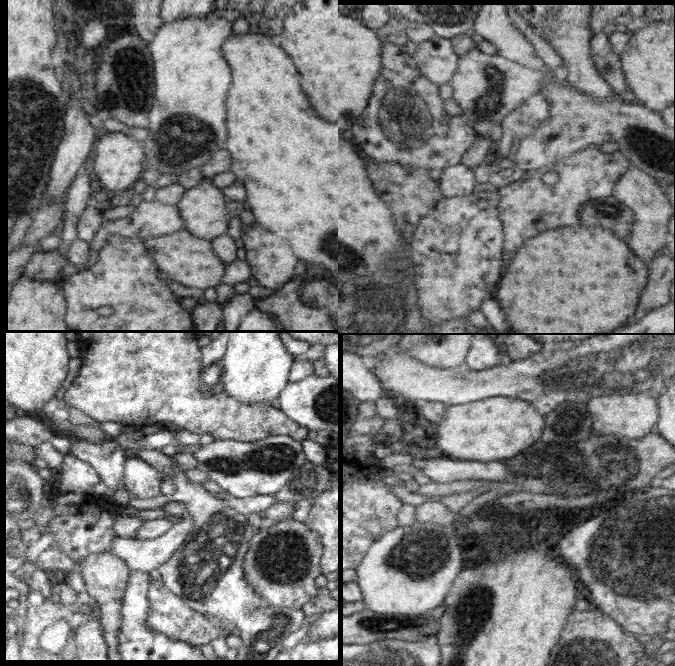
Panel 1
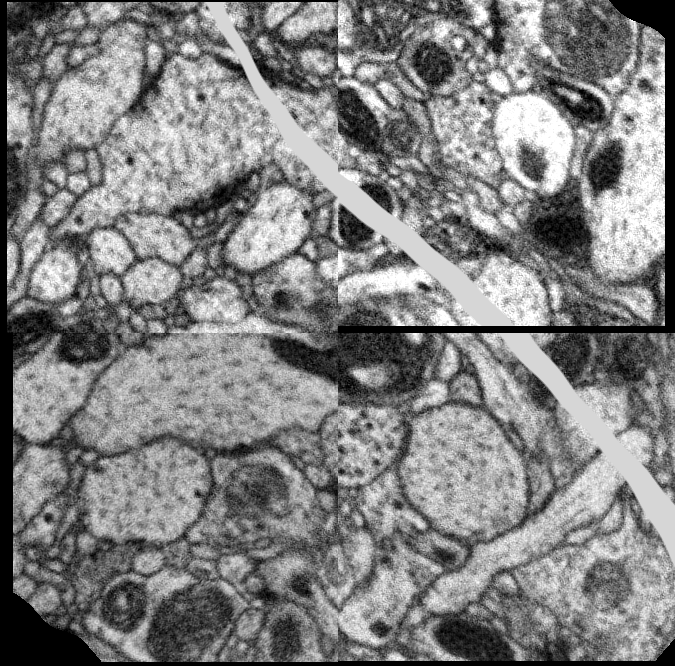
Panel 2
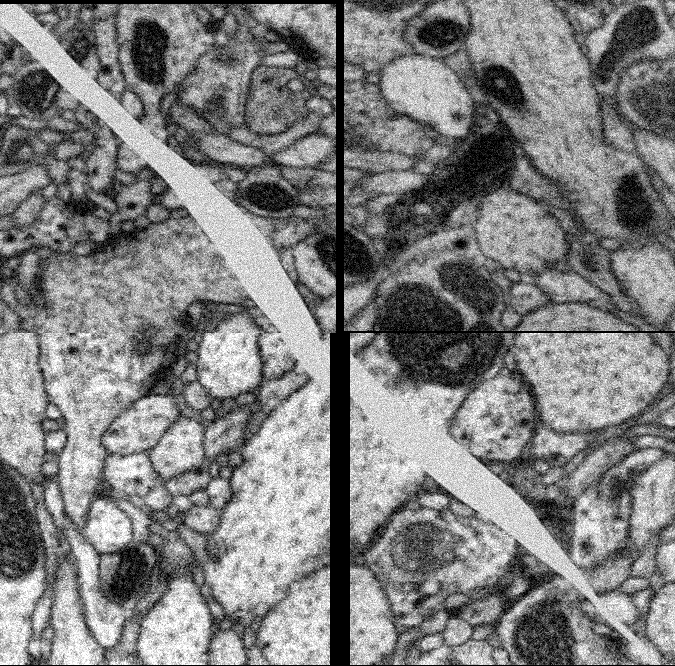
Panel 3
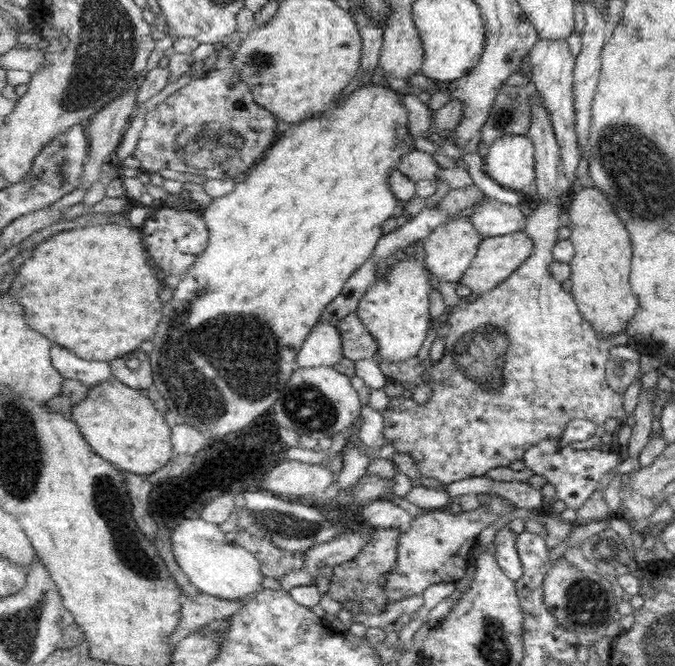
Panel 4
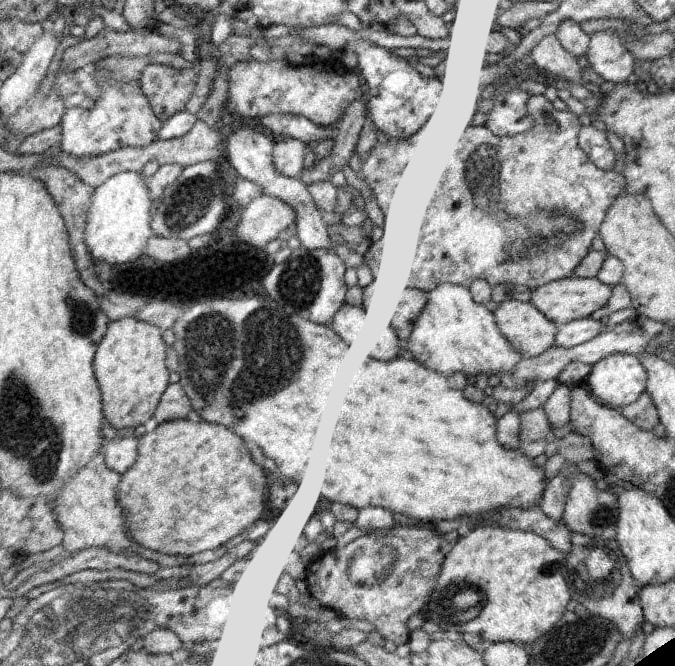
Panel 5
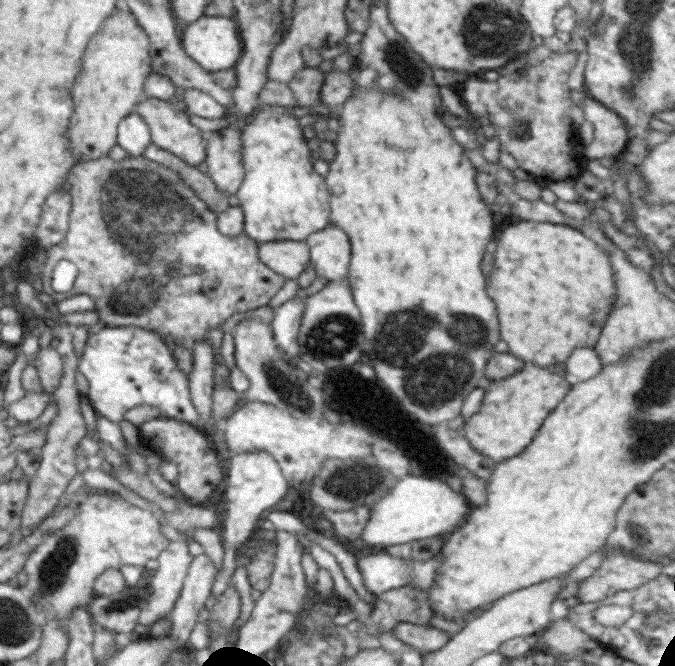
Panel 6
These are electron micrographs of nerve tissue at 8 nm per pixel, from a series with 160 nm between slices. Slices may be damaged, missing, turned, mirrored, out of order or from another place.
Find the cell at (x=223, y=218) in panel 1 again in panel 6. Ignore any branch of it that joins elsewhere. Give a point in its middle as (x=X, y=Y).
(x=222, y=150)

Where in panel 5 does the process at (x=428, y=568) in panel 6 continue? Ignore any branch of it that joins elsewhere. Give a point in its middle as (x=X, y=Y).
(x=123, y=114)

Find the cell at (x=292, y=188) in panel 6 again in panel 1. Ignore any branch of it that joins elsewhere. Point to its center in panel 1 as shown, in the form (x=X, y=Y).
(x=255, y=367)

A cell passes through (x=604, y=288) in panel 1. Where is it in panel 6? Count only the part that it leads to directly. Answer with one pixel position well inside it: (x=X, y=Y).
(x=551, y=286)

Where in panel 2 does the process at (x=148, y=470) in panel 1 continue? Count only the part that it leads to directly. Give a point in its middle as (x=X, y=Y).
(x=318, y=12)

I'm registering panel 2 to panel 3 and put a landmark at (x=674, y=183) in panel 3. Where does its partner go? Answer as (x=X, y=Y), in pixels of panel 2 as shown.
(x=671, y=386)

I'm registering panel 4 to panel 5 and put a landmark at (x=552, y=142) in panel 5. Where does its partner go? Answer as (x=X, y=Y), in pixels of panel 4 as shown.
(x=580, y=400)

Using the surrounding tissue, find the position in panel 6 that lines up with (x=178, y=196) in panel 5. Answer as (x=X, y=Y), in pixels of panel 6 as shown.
(x=338, y=485)

